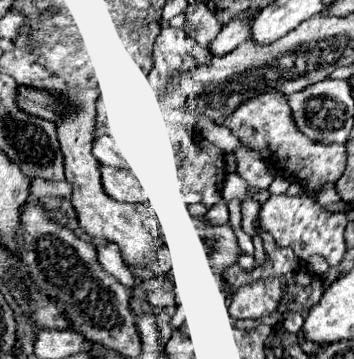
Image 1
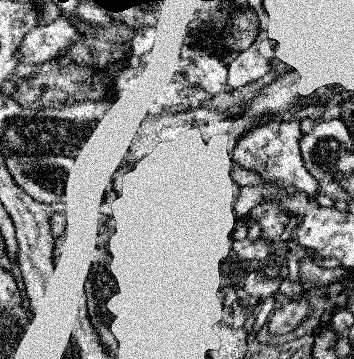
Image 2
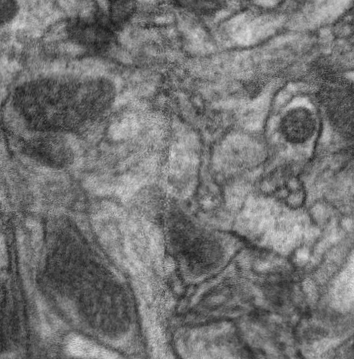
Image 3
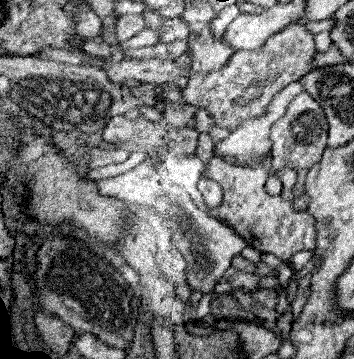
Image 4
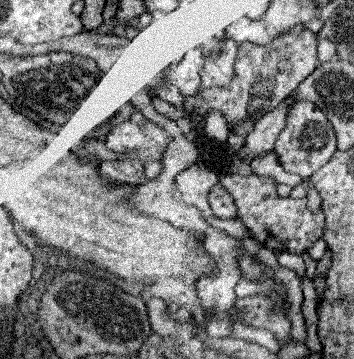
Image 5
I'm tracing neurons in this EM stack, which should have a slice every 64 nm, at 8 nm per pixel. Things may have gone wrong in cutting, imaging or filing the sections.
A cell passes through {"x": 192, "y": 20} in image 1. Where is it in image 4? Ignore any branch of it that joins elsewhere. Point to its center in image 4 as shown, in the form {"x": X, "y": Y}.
{"x": 209, "y": 54}

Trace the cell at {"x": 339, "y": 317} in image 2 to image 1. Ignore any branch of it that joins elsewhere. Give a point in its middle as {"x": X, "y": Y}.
{"x": 294, "y": 323}

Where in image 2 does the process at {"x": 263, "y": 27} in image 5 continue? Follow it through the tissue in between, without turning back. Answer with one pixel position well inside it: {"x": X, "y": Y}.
{"x": 253, "y": 65}

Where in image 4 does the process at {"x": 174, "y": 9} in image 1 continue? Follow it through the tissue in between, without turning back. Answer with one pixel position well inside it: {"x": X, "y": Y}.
{"x": 162, "y": 4}

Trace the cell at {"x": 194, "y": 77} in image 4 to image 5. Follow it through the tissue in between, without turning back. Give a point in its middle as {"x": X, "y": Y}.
{"x": 263, "y": 75}

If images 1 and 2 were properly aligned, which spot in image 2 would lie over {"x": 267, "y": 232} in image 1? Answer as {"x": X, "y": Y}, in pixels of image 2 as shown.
{"x": 313, "y": 246}

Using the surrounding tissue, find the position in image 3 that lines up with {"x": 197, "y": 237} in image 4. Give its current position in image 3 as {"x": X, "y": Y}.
{"x": 192, "y": 242}

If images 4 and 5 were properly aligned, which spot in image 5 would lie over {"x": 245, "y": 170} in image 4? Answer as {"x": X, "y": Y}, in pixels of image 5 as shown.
{"x": 256, "y": 179}

